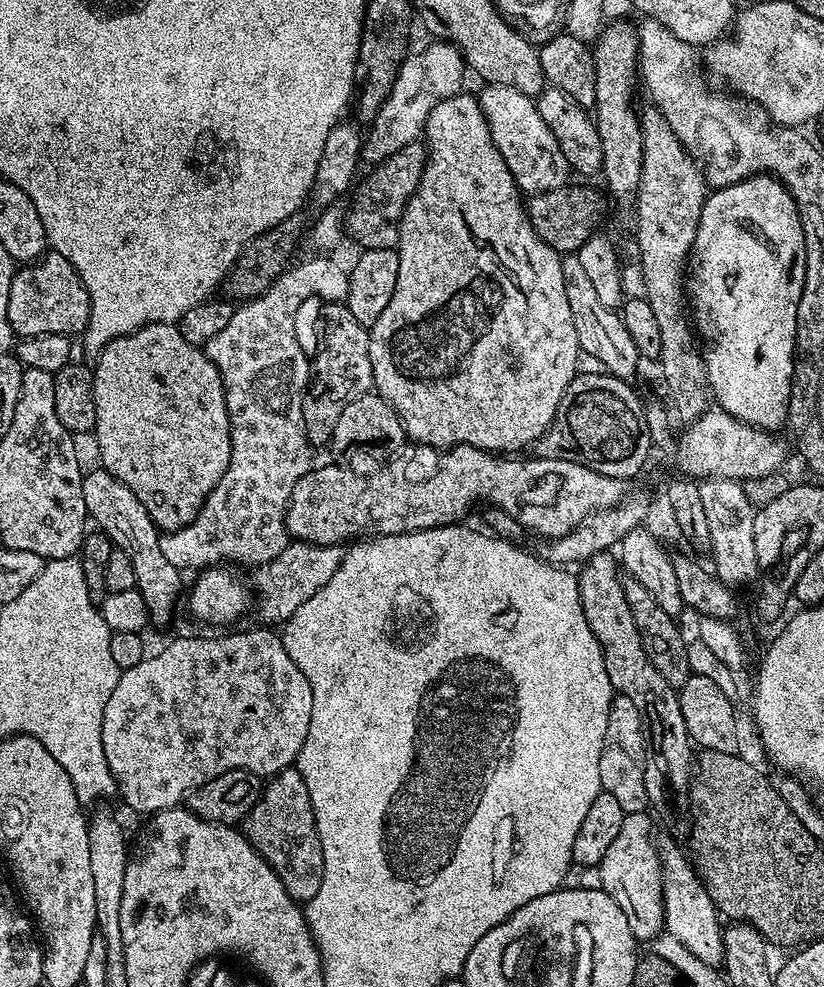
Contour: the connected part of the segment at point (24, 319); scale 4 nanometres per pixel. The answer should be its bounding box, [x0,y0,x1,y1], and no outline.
[8,251,90,337]

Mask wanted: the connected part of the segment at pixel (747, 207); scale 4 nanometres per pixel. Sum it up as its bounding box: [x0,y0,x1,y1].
[686,174,805,430]

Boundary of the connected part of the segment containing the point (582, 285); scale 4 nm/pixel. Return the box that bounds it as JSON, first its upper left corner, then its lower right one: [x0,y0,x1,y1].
[562,255,640,381]

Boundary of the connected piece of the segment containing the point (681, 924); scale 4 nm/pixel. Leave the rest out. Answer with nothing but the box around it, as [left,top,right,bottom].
[660,840,724,969]

